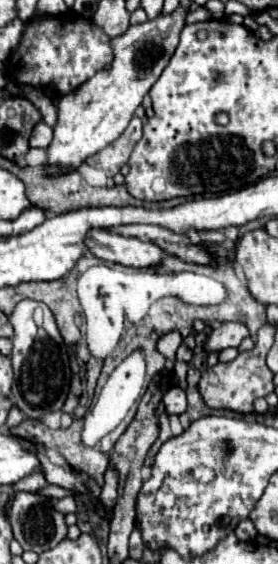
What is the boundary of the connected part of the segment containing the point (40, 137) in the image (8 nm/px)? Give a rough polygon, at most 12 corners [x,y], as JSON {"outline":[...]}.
{"outline":[[37,122],[29,146],[47,148],[53,140],[53,128]]}

